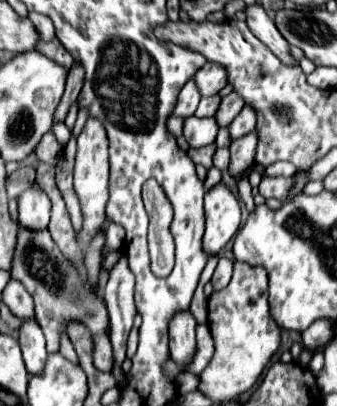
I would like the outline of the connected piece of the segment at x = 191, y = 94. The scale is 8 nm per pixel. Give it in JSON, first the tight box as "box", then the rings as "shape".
{"box":[175,80,199,118],"shape":[[[189,80],[183,90],[179,92],[179,100],[177,100],[177,108],[175,108],[175,116],[183,116],[183,118],[189,118],[195,114],[197,110],[197,104],[199,104],[199,88],[195,84],[195,80]]]}

